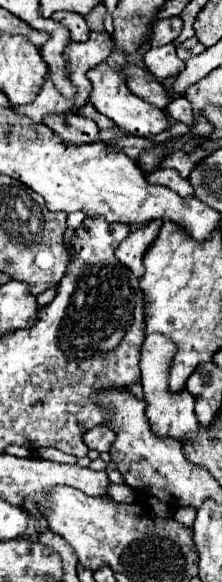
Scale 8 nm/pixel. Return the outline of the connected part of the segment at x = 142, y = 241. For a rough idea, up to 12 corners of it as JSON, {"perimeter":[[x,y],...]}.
{"perimeter":[[162,220],[128,234],[116,258],[142,276],[142,258],[158,236]]}

